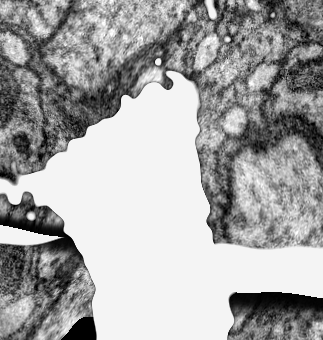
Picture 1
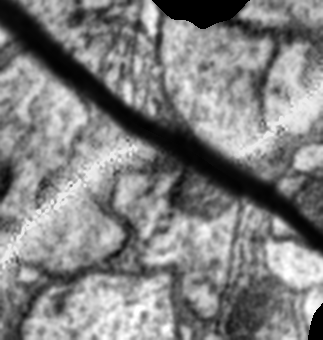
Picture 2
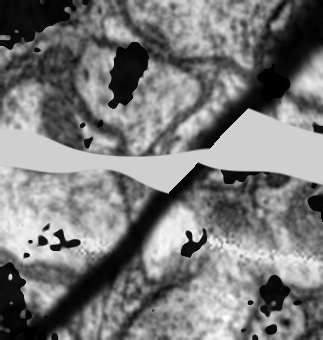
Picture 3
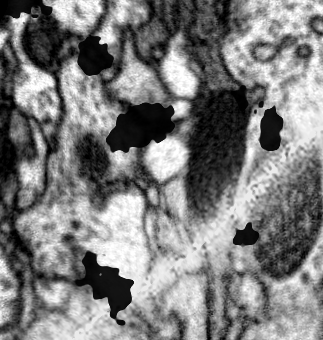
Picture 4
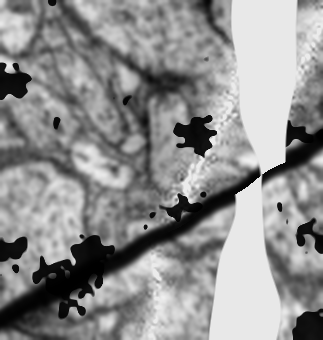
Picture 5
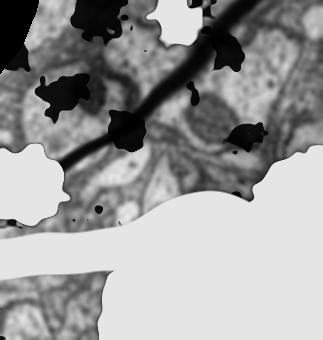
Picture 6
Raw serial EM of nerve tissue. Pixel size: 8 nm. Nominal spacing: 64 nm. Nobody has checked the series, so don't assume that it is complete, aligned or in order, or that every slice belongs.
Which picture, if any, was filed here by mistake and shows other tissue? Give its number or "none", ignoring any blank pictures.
4

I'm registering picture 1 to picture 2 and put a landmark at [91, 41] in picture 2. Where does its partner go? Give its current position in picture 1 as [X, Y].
[255, 31]

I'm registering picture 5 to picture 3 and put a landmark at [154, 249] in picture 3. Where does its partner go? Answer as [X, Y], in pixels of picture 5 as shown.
[158, 130]

